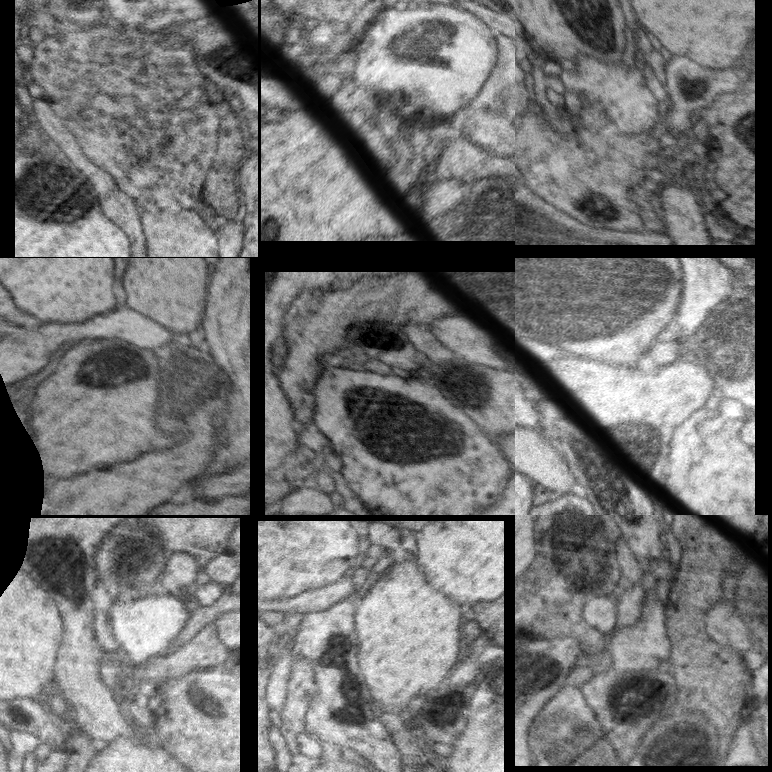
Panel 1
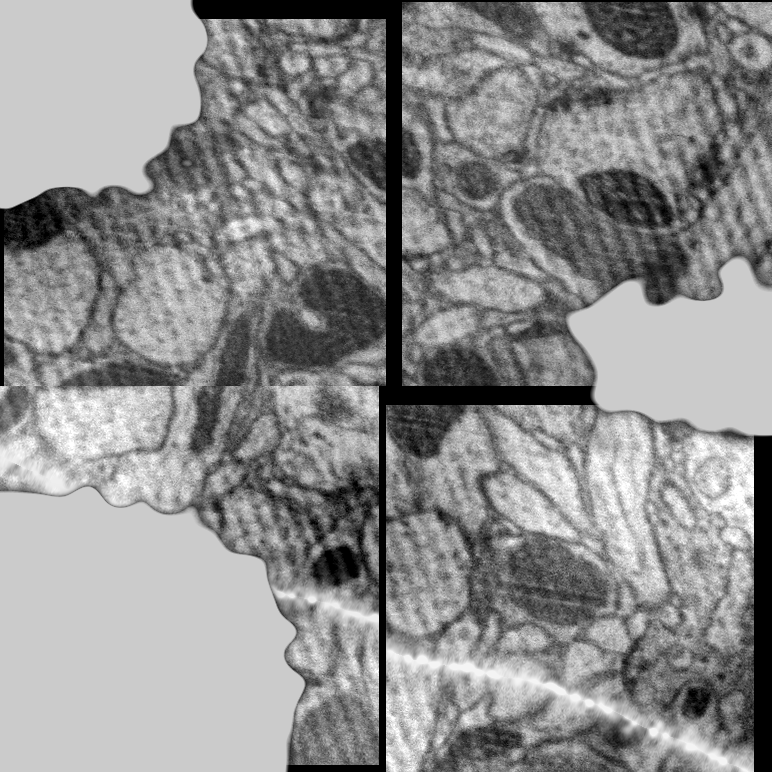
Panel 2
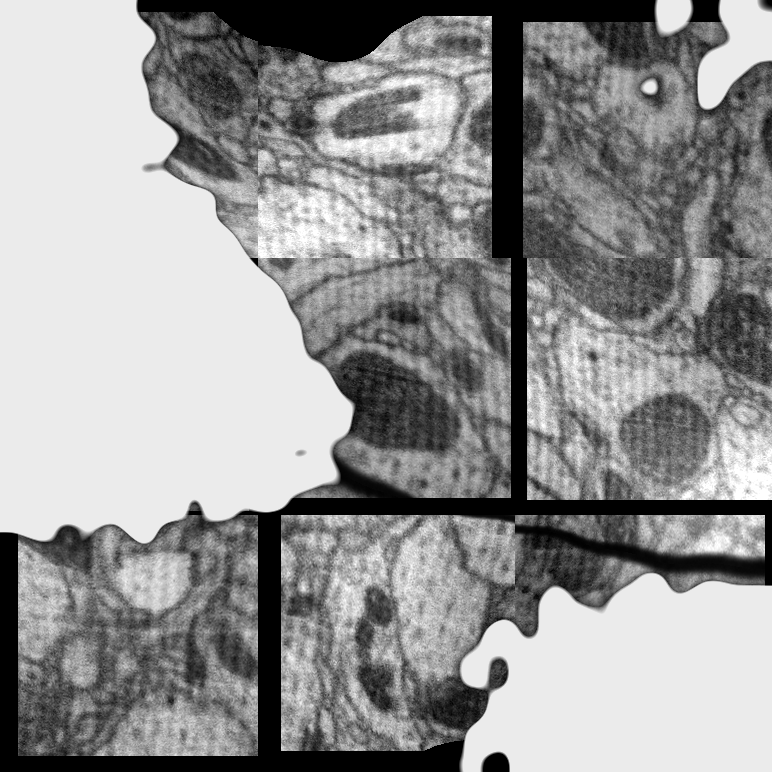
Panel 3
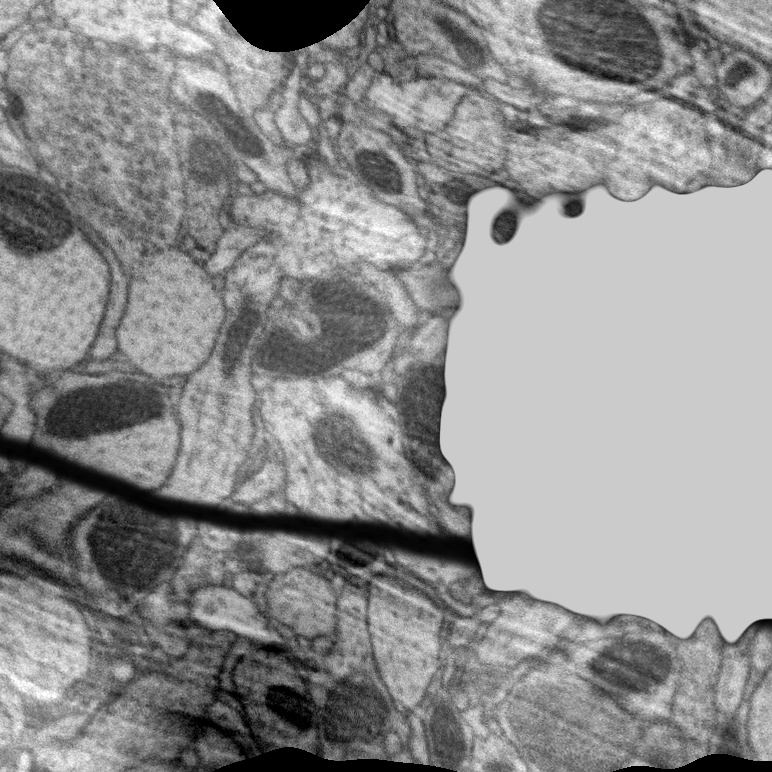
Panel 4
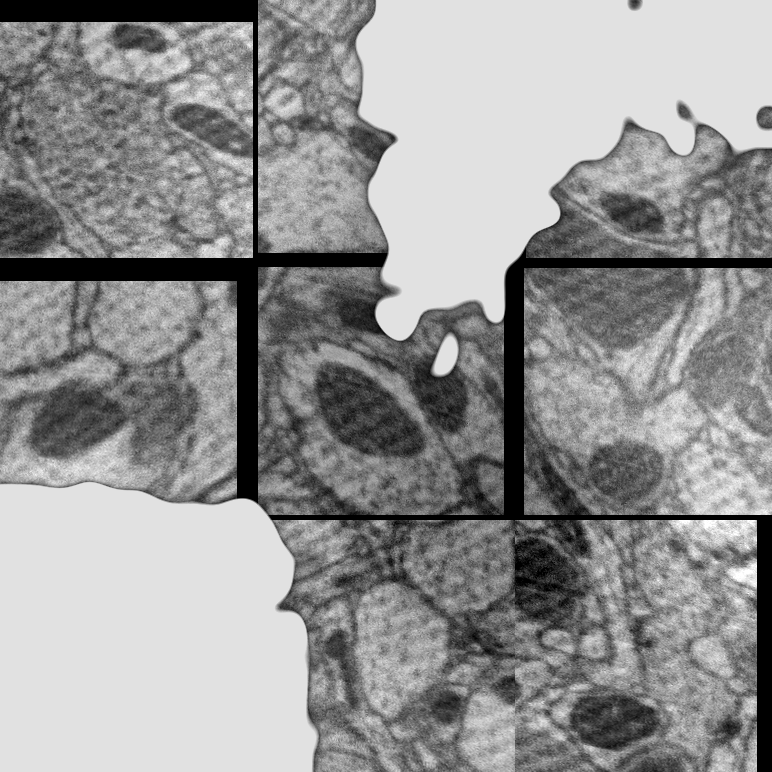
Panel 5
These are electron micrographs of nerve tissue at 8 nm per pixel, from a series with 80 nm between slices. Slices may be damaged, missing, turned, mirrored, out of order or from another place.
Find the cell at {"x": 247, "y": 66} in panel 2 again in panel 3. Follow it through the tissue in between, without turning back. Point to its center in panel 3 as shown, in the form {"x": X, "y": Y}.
{"x": 224, "y": 90}

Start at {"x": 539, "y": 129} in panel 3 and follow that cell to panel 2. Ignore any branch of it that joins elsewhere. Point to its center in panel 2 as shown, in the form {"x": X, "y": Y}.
{"x": 494, "y": 121}

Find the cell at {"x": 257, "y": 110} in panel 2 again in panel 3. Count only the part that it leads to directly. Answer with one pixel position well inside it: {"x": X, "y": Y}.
{"x": 260, "y": 162}

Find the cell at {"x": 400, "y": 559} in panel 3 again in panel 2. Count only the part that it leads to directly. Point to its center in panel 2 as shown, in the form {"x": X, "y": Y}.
{"x": 396, "y": 697}

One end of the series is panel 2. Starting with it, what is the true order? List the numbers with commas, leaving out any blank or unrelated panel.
2, 4, 5, 1, 3

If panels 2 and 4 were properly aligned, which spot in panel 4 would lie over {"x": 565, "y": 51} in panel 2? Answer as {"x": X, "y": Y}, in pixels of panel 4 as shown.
{"x": 526, "y": 81}

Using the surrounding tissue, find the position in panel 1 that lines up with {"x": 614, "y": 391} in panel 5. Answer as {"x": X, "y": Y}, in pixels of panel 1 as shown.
{"x": 591, "y": 382}

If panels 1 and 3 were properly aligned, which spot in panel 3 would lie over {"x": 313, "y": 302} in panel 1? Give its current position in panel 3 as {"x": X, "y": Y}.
{"x": 334, "y": 282}

